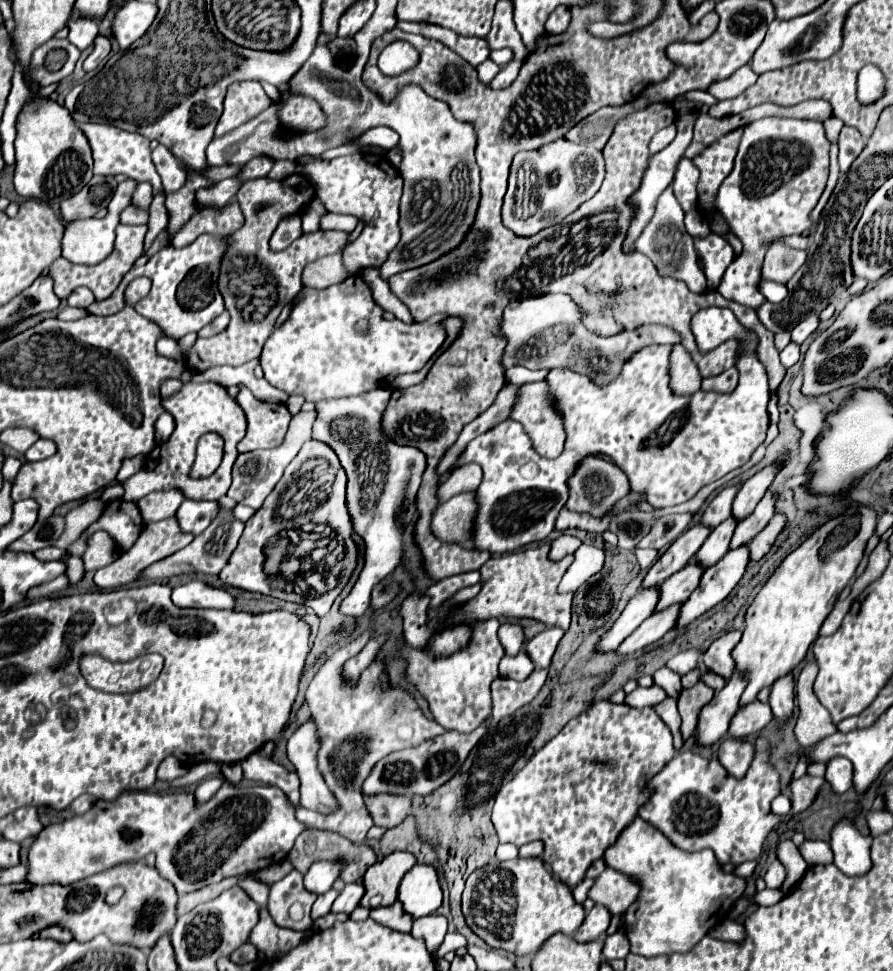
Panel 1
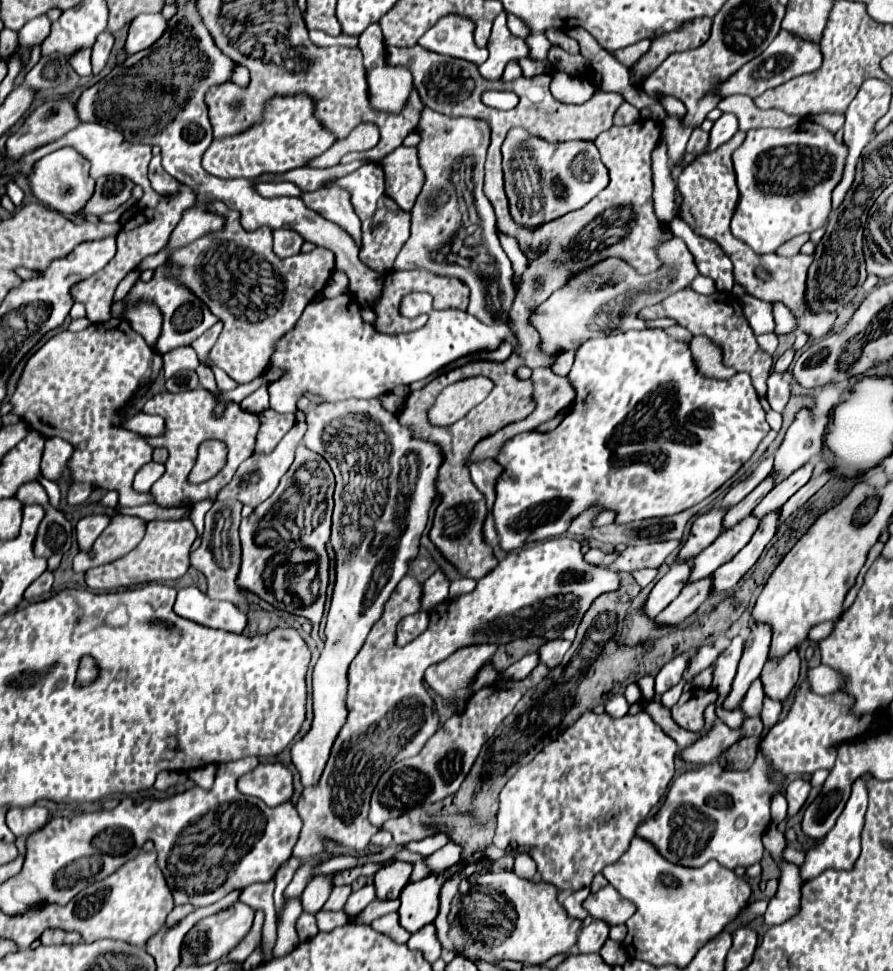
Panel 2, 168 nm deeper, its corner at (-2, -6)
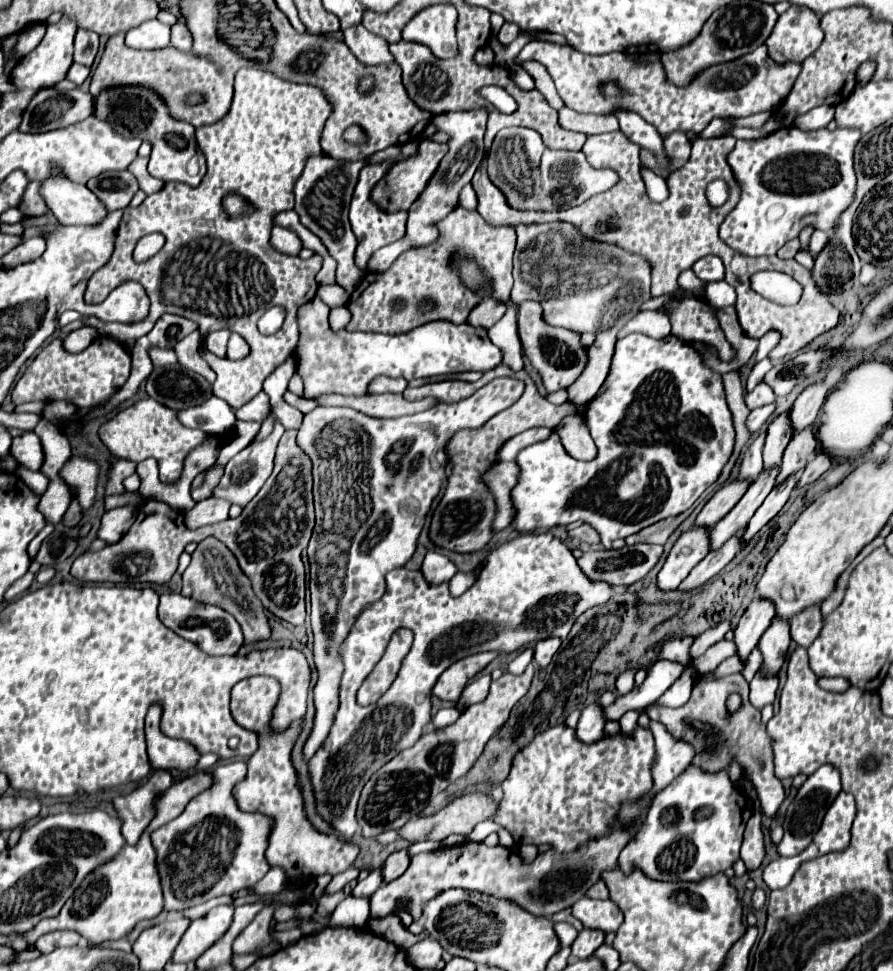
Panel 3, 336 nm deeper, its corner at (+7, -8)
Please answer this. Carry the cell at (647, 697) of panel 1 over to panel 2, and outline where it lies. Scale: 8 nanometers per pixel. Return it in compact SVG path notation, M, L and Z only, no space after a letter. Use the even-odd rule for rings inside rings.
M615 696L613 700L609 700L607 702L607 706L605 706L605 710L607 710L607 714L611 714L611 716L623 716L623 714L627 714L629 712L629 702L625 700L625 696Z

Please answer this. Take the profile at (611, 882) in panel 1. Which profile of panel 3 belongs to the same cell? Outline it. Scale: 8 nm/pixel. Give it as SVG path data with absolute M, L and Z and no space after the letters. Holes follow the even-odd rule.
M582 898L572 906L572 916L578 918L584 928L598 928L602 932L616 932L624 920L620 908L612 900Z

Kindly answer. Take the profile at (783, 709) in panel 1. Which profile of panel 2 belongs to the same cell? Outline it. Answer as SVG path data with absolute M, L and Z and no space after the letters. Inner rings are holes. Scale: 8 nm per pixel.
M797 652L781 658L779 662L767 662L761 674L761 682L765 686L765 694L771 700L783 702L791 694L793 686L799 678L799 656Z

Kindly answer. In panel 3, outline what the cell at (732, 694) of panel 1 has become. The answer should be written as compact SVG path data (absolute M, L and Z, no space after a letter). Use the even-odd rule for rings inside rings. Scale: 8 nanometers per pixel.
M754 598L746 612L742 614L736 630L734 630L734 642L738 646L738 654L746 658L752 648L758 644L760 636L766 632L766 628L772 624L772 618L776 616L774 604L770 600Z

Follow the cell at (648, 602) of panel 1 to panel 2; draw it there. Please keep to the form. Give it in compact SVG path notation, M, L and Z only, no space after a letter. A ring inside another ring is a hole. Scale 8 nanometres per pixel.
M673 562L671 570L653 586L643 604L643 614L649 620L655 618L655 614L659 614L659 610L663 610L663 606L667 606L667 602L671 602L671 598L675 598L675 594L687 584L687 572L691 572L689 562Z

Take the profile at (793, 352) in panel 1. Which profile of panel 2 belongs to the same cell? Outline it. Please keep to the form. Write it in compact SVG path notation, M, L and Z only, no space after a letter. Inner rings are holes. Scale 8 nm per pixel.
M773 372L771 378L767 380L767 400L771 404L771 408L775 412L781 412L791 396L791 390L789 390L789 382L785 380L785 372Z

